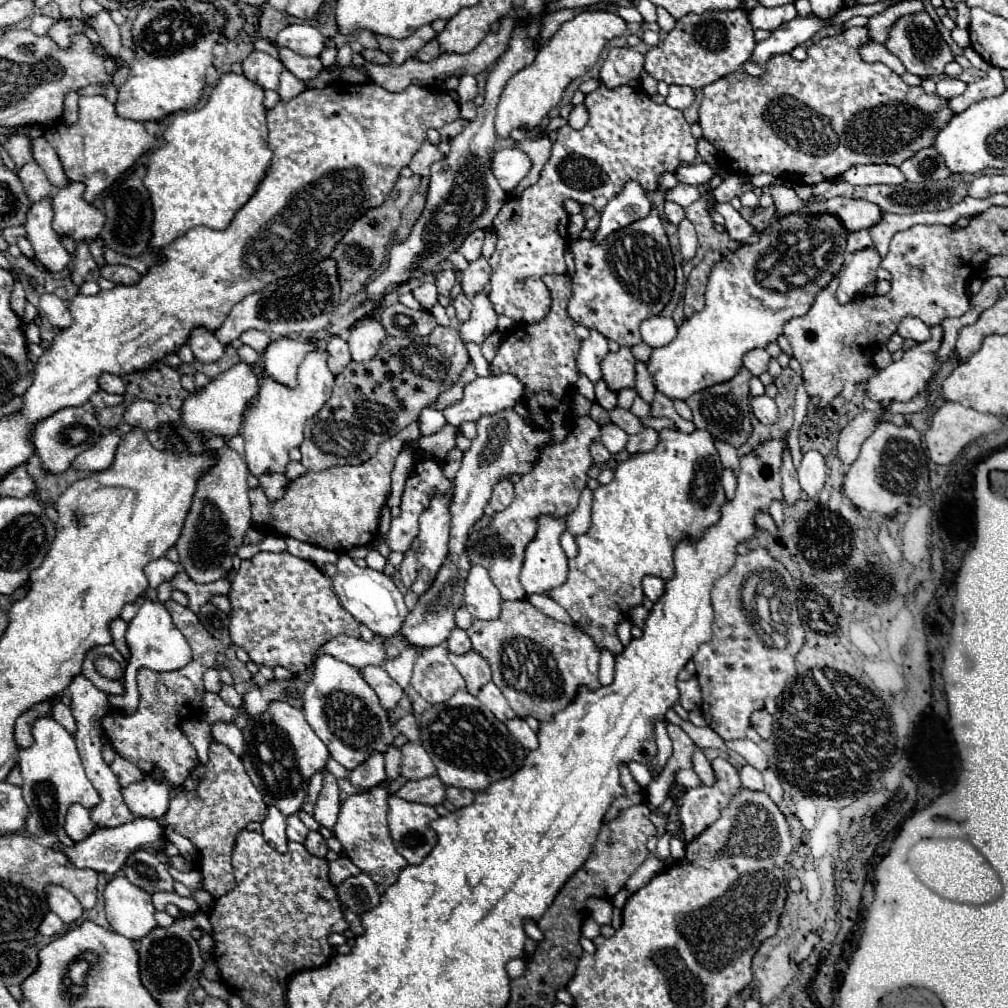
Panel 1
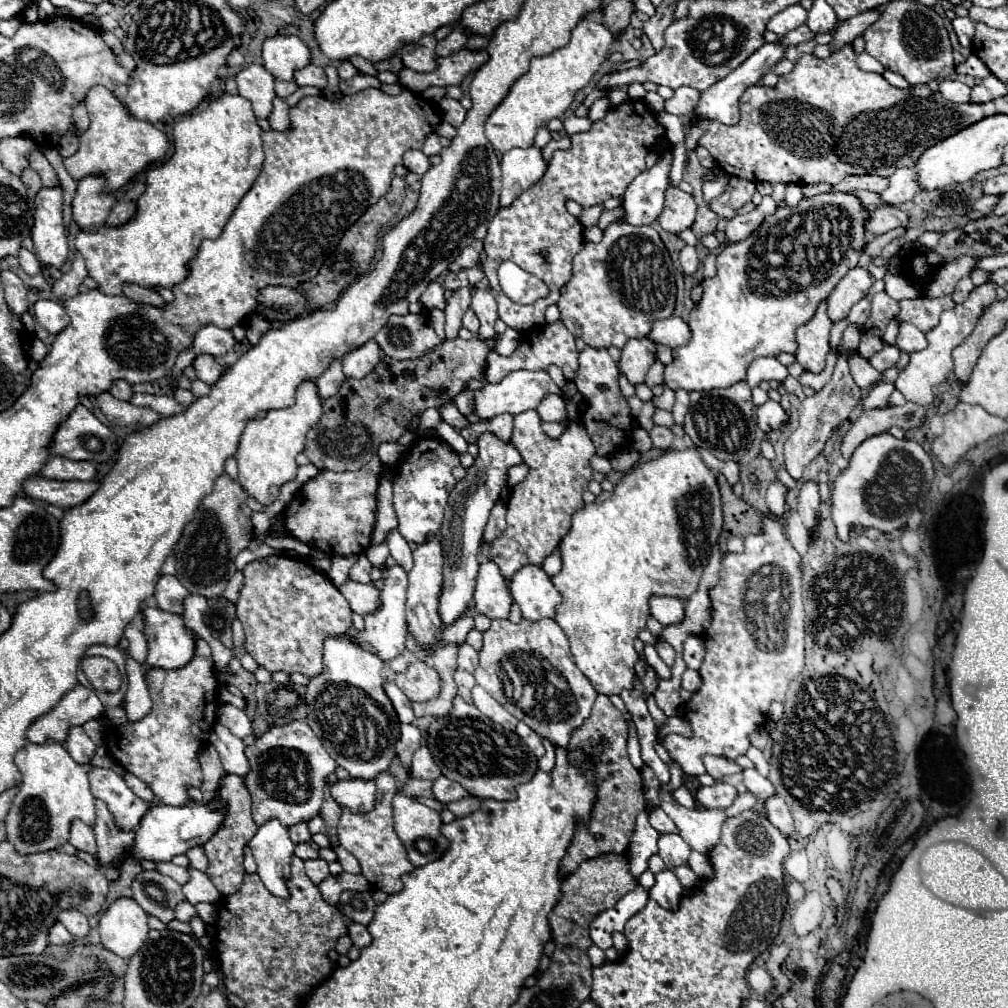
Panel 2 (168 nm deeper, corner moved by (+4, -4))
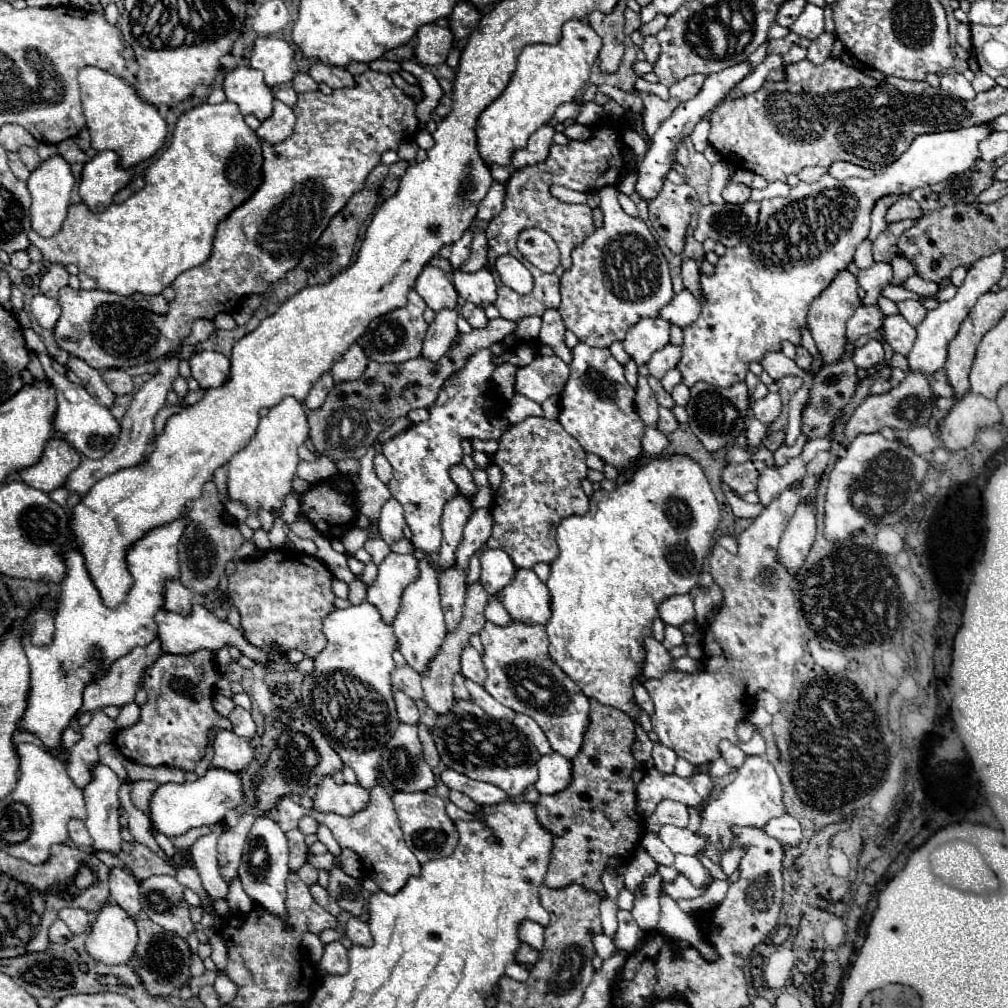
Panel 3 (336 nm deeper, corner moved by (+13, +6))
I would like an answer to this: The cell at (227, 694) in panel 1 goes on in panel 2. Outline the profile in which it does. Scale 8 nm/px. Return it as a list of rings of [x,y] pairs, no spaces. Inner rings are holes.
[[[224,705],[220,707],[218,711],[218,723],[228,727],[236,737],[244,739],[244,737],[250,737],[254,731],[252,731],[252,723],[250,719],[246,717],[246,713],[234,705]]]

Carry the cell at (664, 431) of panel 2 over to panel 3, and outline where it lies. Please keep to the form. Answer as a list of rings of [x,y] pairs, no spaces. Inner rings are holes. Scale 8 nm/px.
[[[659,407],[659,421],[657,421],[657,429],[663,433],[663,435],[669,435],[677,429],[677,421],[673,417],[673,413],[669,409],[663,409]]]

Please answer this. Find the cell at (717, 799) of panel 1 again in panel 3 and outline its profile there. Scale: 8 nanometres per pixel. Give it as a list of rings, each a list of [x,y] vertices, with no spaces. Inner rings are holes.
[[[649,769],[637,785],[637,811],[649,817],[655,805],[663,799],[673,799],[685,805],[703,805],[715,789],[713,779],[707,773],[695,773],[687,779],[677,775],[661,775],[657,769]]]

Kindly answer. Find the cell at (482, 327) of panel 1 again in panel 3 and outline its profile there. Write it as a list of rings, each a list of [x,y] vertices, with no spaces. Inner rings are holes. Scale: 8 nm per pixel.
[[[481,269],[477,273],[455,273],[455,289],[465,299],[475,303],[477,307],[487,307],[497,299],[497,287],[491,271]]]

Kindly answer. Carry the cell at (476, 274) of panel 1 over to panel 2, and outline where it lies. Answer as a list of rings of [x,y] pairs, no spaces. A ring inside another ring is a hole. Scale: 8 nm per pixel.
[[[462,287],[452,293],[446,305],[446,339],[456,339],[458,331],[462,327],[462,315],[470,307],[470,295],[474,287]]]

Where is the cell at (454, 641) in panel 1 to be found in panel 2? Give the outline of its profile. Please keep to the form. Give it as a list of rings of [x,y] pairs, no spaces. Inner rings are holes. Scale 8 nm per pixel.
[[[462,643],[462,645],[460,645],[458,667],[464,669],[464,671],[468,671],[468,673],[474,673],[474,669],[478,667],[478,653],[476,653],[468,643]]]

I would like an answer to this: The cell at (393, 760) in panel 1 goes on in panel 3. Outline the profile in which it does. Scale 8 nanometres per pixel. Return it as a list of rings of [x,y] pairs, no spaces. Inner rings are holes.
[[[375,785],[371,789],[369,805],[363,811],[351,815],[351,817],[343,817],[343,815],[337,815],[337,813],[321,813],[321,811],[311,811],[311,815],[319,823],[323,823],[331,829],[333,837],[337,839],[337,843],[341,847],[349,847],[361,857],[367,877],[373,879],[379,885],[381,891],[397,893],[407,883],[409,875],[419,875],[421,865],[403,841],[401,827],[397,823],[397,813],[393,809],[391,795],[385,791],[385,787]]]

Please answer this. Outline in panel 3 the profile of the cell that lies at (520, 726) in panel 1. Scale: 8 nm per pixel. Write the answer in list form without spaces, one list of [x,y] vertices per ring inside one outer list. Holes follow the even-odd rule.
[[[517,713],[513,723],[515,723],[517,729],[521,729],[521,731],[527,735],[527,739],[537,747],[537,751],[539,751],[541,755],[551,753],[551,745],[549,745],[549,741],[547,741],[545,733],[541,731],[541,727],[539,727],[531,717],[527,717],[527,715],[523,715],[523,713]]]

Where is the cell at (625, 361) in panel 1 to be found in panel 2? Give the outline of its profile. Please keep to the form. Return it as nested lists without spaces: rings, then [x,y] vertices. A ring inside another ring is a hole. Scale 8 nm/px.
[[[634,337],[622,349],[622,359],[618,367],[632,385],[638,385],[644,381],[652,363],[656,363],[656,343],[650,341],[648,337],[642,339]]]

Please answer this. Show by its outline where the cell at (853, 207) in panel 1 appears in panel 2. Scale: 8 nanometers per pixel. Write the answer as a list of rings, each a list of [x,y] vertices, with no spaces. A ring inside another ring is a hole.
[[[880,207],[870,211],[870,219],[864,223],[864,227],[872,235],[882,235],[896,227],[910,227],[910,217],[898,207]]]

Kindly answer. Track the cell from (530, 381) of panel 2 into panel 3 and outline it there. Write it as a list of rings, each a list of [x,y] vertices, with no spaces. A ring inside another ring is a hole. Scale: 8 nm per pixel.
[[[555,355],[537,359],[525,367],[517,369],[515,391],[537,403],[543,403],[551,395],[561,395],[569,377],[569,367]]]

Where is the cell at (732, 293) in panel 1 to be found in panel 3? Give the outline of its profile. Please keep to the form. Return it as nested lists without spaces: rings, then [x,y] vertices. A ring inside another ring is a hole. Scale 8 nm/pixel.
[[[981,123],[973,127],[963,127],[955,131],[917,135],[909,149],[889,167],[875,173],[871,179],[833,179],[825,173],[815,183],[799,183],[791,189],[787,197],[763,199],[759,221],[755,227],[755,237],[739,241],[739,245],[725,251],[715,265],[713,275],[701,273],[701,313],[697,321],[683,329],[683,355],[677,363],[681,371],[683,385],[693,387],[697,381],[707,381],[717,387],[731,387],[737,381],[745,379],[747,367],[753,361],[759,361],[765,351],[779,351],[783,341],[799,345],[799,327],[807,323],[807,311],[811,301],[831,283],[837,271],[847,269],[853,261],[855,247],[869,235],[869,213],[873,203],[885,195],[907,195],[909,191],[933,183],[945,181],[949,175],[967,171],[979,159],[979,143],[993,133],[993,123]]]

